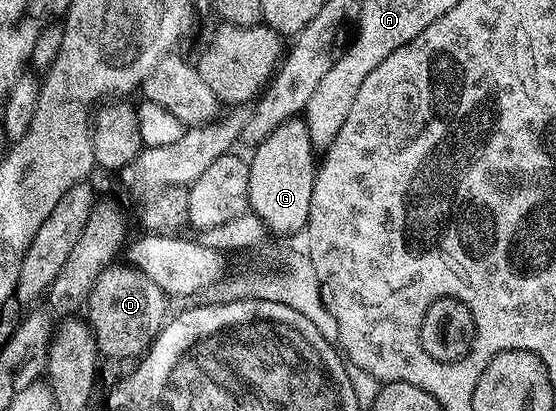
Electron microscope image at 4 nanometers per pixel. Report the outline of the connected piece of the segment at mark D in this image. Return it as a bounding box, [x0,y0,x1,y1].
[86,263,169,358]

